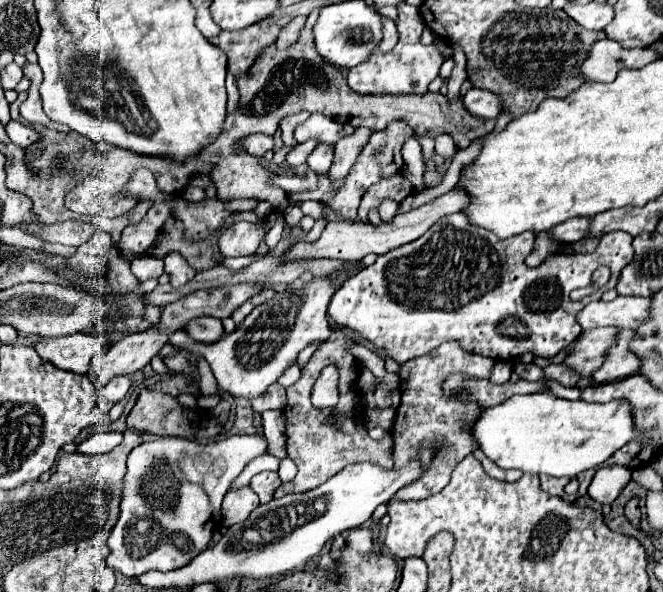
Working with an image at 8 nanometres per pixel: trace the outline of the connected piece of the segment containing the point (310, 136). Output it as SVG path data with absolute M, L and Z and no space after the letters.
M312 114L294 132L298 142L316 140L318 144L336 144L340 138L346 138L352 134L354 134L354 128L350 124L338 124L322 114Z

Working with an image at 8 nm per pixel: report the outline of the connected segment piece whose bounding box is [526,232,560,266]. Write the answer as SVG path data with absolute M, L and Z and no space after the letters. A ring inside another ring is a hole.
M538 232L536 234L536 244L534 244L534 252L526 258L528 266L536 266L540 264L548 254L552 254L554 250L560 248L560 242L554 242L550 238L550 232Z

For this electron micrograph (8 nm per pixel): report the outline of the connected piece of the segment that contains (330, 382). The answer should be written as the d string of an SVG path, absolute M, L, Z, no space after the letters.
M326 366L312 388L312 404L318 410L334 408L338 404L338 368Z

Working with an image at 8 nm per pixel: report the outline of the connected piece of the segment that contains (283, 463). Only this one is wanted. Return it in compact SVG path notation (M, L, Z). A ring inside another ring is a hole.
M286 456L280 460L280 468L278 468L278 474L280 474L280 480L282 482L290 482L294 476L296 476L296 464Z

